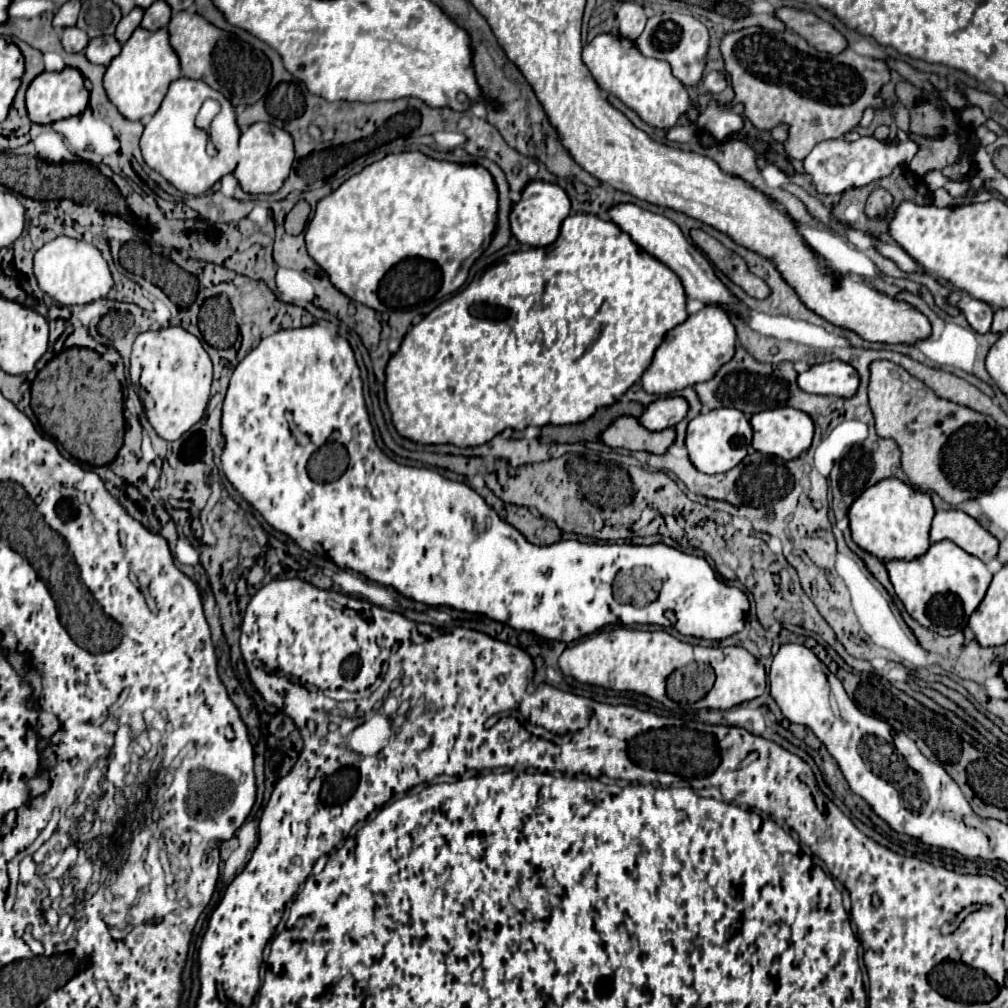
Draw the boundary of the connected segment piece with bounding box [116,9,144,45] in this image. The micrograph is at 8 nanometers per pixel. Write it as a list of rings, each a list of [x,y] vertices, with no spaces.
[[[132,9],[128,15],[122,17],[122,21],[118,23],[116,27],[116,39],[124,45],[132,33],[140,27],[140,21],[142,21],[142,15],[144,15],[144,9]]]

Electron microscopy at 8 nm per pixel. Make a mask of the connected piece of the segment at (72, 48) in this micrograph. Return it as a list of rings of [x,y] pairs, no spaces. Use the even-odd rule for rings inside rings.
[[[68,27],[62,33],[62,47],[66,53],[82,53],[88,47],[88,35],[78,27]]]

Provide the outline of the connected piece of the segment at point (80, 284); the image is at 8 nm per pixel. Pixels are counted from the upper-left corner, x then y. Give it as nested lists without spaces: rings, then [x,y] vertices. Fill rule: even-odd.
[[[56,237],[54,241],[46,243],[44,247],[40,247],[36,251],[34,275],[36,275],[38,287],[48,297],[52,297],[54,301],[58,301],[66,307],[86,305],[86,303],[104,299],[114,285],[108,263],[104,261],[102,253],[94,245],[90,245],[86,241],[70,239],[70,237]]]

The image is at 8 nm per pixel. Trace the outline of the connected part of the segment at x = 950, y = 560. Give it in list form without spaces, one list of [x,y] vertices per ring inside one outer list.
[[[948,539],[932,543],[930,549],[914,561],[888,561],[886,569],[894,591],[910,617],[938,635],[954,635],[962,631],[992,581],[992,573],[978,557],[966,553]]]

